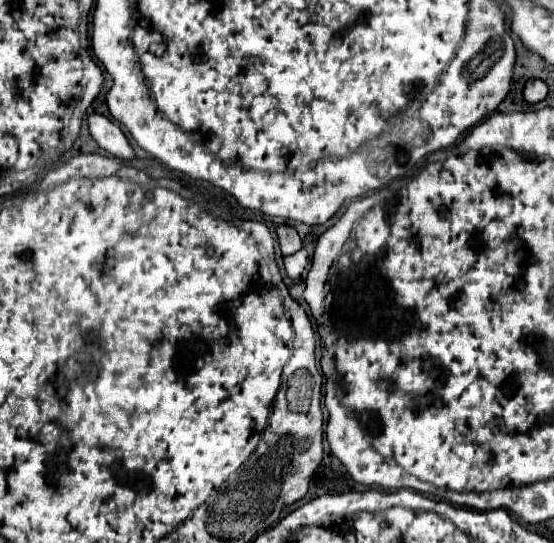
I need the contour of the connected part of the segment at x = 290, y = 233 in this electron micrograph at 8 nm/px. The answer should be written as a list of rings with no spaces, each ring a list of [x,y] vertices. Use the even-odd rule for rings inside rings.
[[[281,224],[277,226],[277,238],[279,238],[279,246],[281,246],[281,252],[287,256],[287,254],[293,254],[297,250],[301,250],[301,238],[297,234],[297,230],[293,226],[287,226],[287,224]]]

